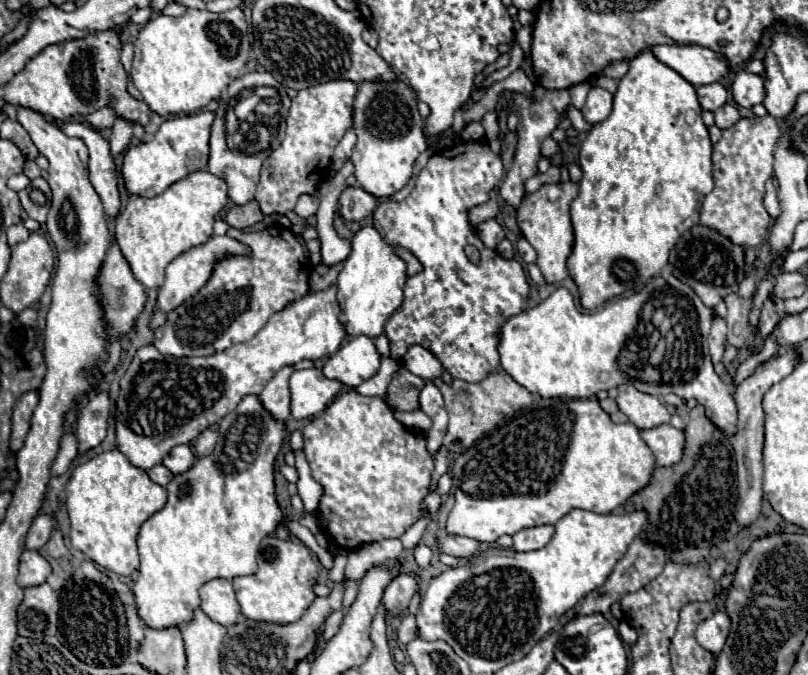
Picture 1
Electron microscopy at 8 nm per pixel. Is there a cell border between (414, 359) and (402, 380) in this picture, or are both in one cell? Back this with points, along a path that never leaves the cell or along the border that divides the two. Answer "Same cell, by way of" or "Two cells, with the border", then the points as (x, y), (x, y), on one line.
Two cells, with the border (400, 365), (405, 366), (405, 368), (408, 368), (413, 374), (416, 374), (417, 376), (420, 376), (421, 378), (424, 378), (427, 381)

